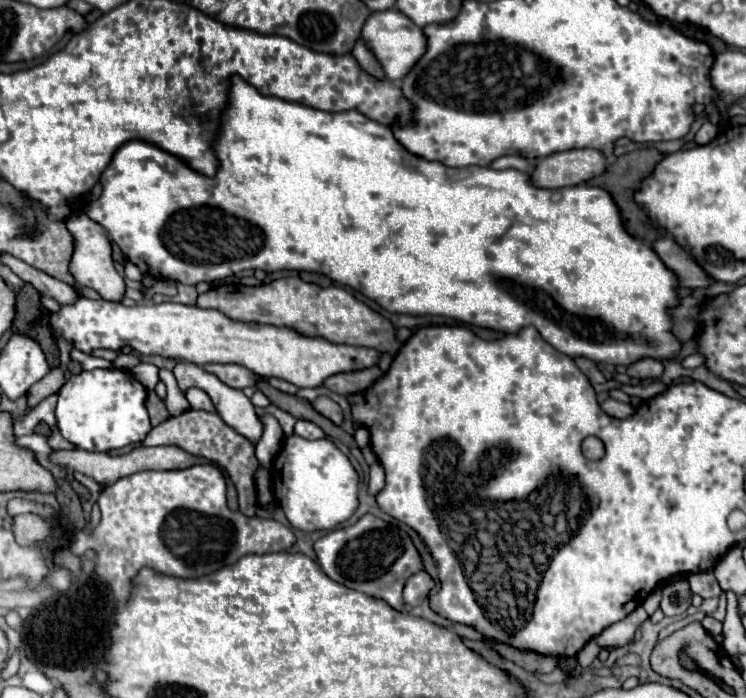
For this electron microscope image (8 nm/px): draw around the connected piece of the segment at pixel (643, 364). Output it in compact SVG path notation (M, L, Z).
M644 358L632 366L628 366L628 376L638 378L638 380L646 380L646 378L660 378L664 372L664 366L652 358Z

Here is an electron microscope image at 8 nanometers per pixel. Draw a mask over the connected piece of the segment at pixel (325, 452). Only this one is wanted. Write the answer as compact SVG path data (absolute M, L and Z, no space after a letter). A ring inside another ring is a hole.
M296 434L288 436L272 464L272 486L276 502L292 528L304 532L332 530L358 508L358 472L330 438L304 440Z

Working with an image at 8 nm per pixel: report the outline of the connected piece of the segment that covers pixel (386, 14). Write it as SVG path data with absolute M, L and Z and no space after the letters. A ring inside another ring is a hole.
M394 8L384 10L384 12L374 12L362 28L362 38L372 48L372 52L376 54L376 58L380 60L380 64L386 72L386 78L390 78L390 80L404 78L412 70L412 64L416 64L416 60L420 60L420 56L424 54L424 48L426 48L426 36L424 36L422 28L416 26L408 16L404 16L400 10L394 10Z

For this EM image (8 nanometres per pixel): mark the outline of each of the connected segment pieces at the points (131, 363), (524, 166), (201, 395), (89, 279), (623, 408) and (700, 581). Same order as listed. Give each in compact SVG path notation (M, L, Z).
M118 354L118 358L114 360L114 368L118 370L132 370L136 364L140 364L140 358L134 354Z
M506 155L496 158L492 162L492 168L494 170L508 170L508 168L514 168L514 170L522 170L522 172L532 172L536 168L534 162L522 158L522 156Z
M188 388L186 390L186 398L192 406L192 410L206 410L206 412L214 412L214 404L210 400L210 396L200 390L200 388Z
M74 212L72 216L68 216L66 226L68 226L70 234L74 236L74 254L70 260L70 274L72 274L74 282L80 286L94 288L104 300L118 302L124 296L126 286L124 286L122 274L118 274L114 268L112 242L108 238L108 232L94 220L90 220L84 212Z
M608 398L608 400L604 400L602 402L602 410L608 414L608 416L612 416L612 418L628 418L628 416L632 416L634 414L634 408L630 406L630 404L624 404L624 402L618 402L618 400L614 400L614 398Z
M712 570L690 574L688 580L690 580L690 586L692 586L692 592L700 594L702 598L718 598L722 594L722 588L720 588Z

